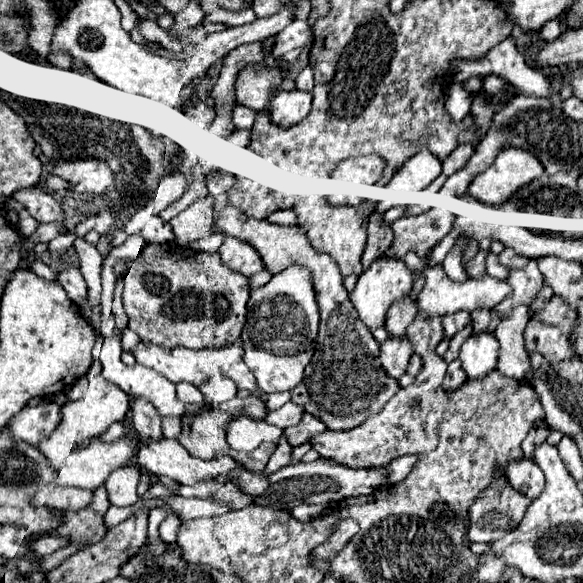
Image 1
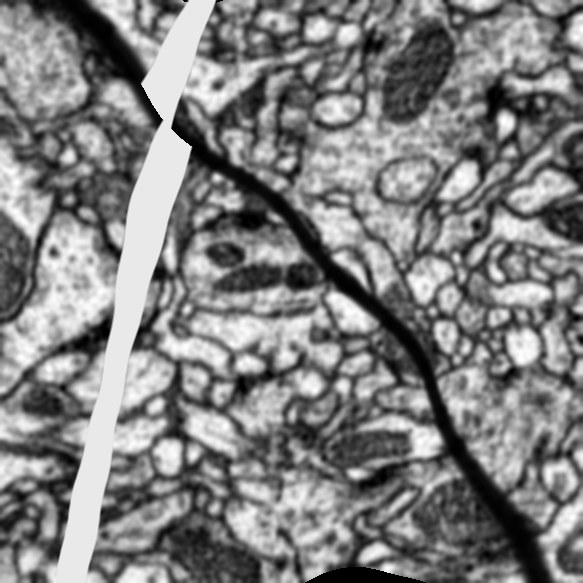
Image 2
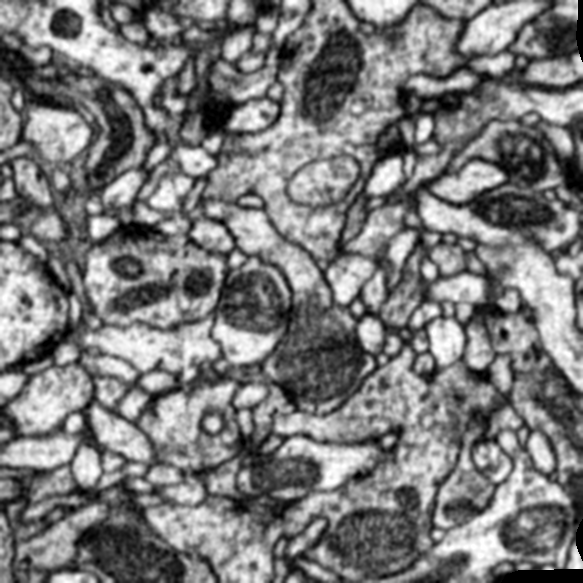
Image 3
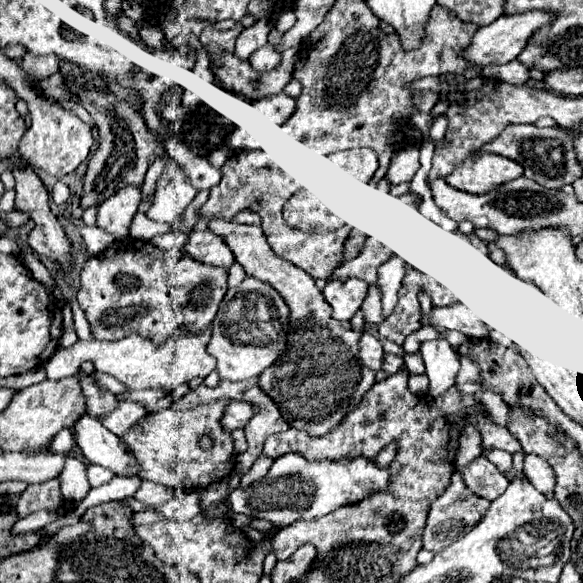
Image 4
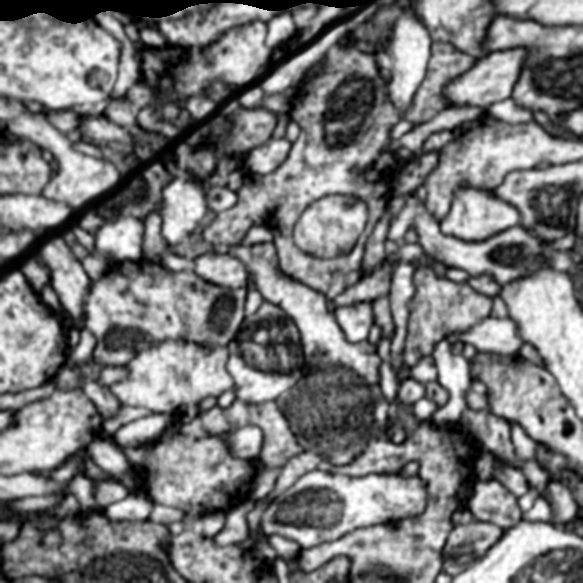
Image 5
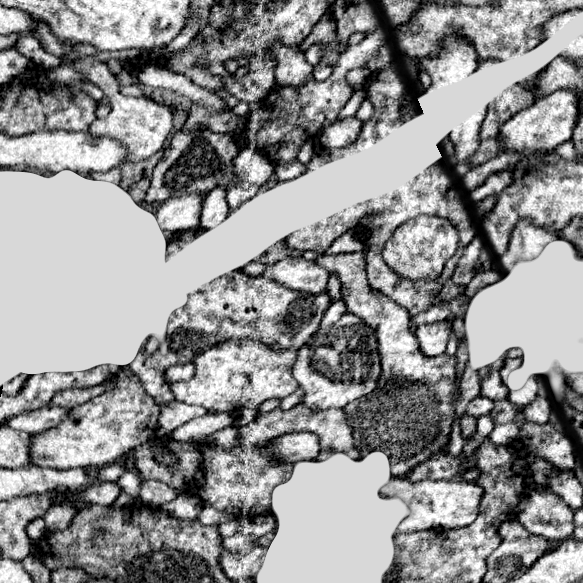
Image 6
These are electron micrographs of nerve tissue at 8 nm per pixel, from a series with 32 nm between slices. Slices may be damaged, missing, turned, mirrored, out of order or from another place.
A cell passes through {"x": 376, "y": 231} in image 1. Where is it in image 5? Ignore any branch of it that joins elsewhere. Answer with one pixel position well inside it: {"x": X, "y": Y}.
{"x": 374, "y": 253}

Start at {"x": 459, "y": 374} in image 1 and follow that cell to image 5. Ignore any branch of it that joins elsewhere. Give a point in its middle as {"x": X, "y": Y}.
{"x": 425, "y": 409}

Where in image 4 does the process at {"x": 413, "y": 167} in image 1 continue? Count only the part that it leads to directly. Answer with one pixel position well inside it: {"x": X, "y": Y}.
{"x": 406, "y": 162}

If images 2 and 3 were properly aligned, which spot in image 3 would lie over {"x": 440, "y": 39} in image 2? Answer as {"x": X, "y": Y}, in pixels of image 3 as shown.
{"x": 349, "y": 44}

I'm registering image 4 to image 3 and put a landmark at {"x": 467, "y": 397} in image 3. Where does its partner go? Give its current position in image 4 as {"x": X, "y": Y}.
{"x": 460, "y": 420}

